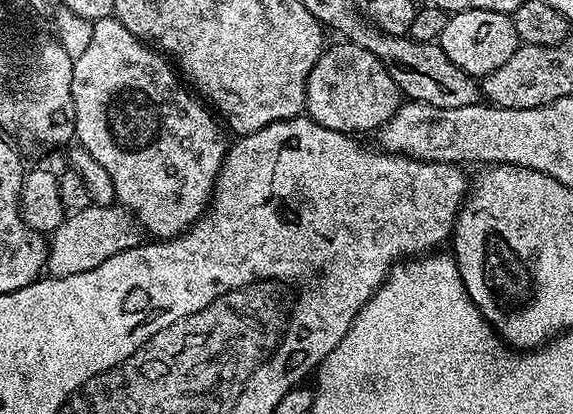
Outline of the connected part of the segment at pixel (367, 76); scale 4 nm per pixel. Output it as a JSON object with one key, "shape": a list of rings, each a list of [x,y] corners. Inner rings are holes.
{"shape":[[[341,40],[339,44],[329,44],[310,71],[307,116],[322,127],[330,127],[330,131],[349,135],[371,134],[398,111],[402,103],[400,88],[384,64],[370,55],[370,51],[346,40]]]}

